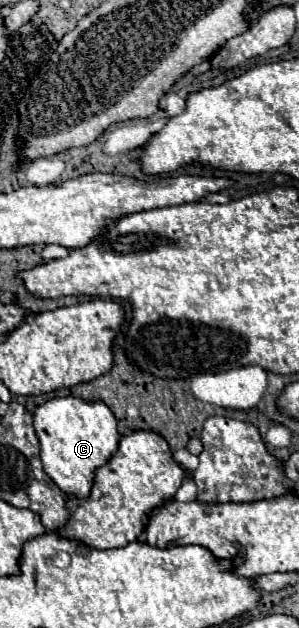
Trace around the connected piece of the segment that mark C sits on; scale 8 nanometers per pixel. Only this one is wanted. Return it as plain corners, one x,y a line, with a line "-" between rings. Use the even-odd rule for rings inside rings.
54,397
54,399
48,399
44,405
36,407
34,429
36,429
36,435
40,439
40,459
44,463
46,475
64,493
72,493
78,499
88,497
96,467
104,465
114,455
114,451
118,449
118,439
120,437
118,437
118,431
116,431
116,417
110,411
110,407
102,401
92,401
90,403
90,401
84,401
80,397

